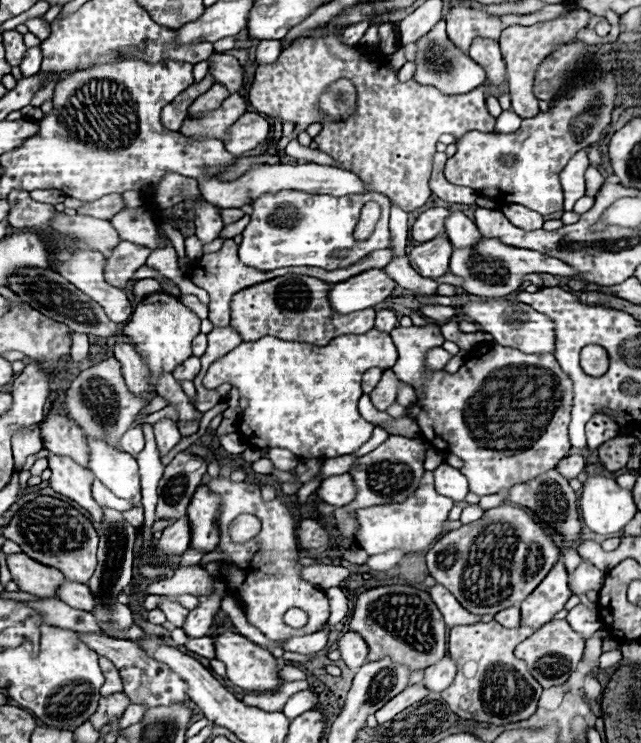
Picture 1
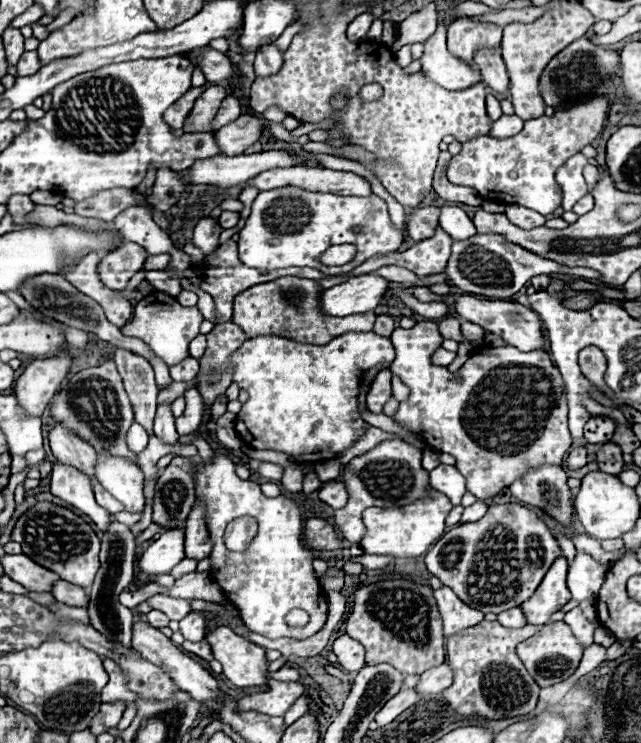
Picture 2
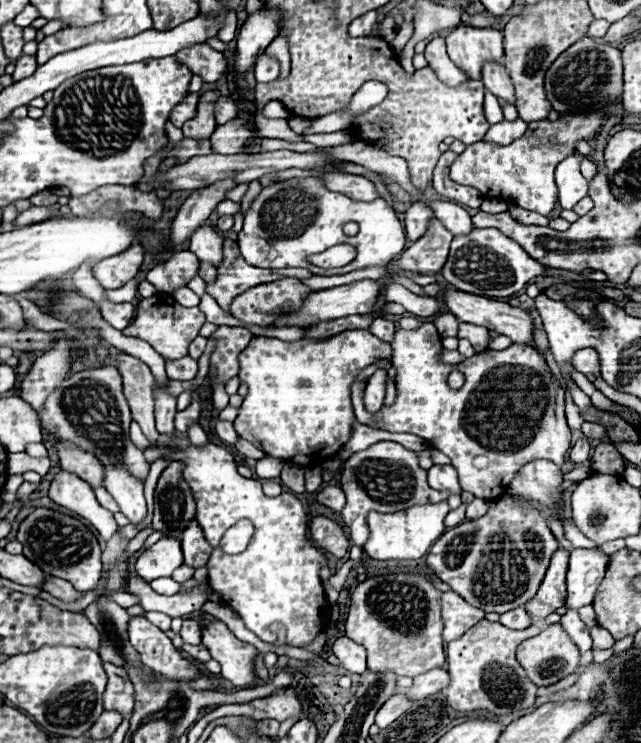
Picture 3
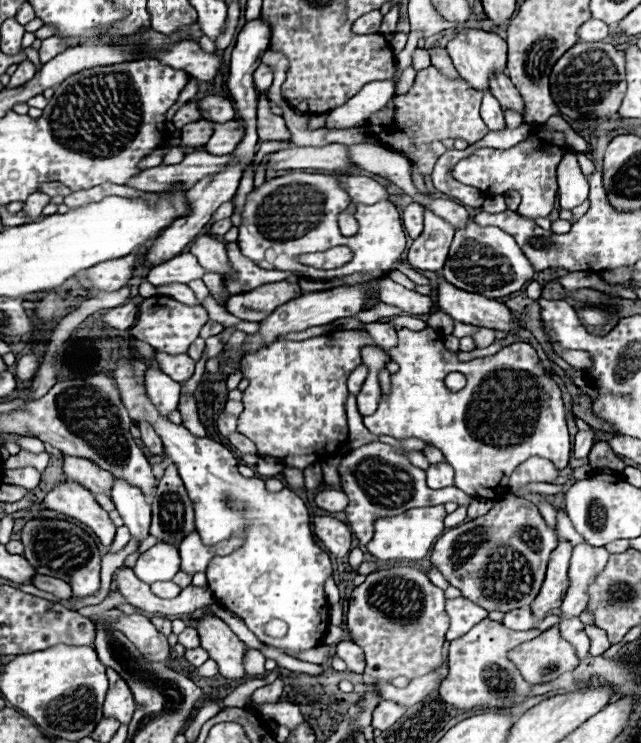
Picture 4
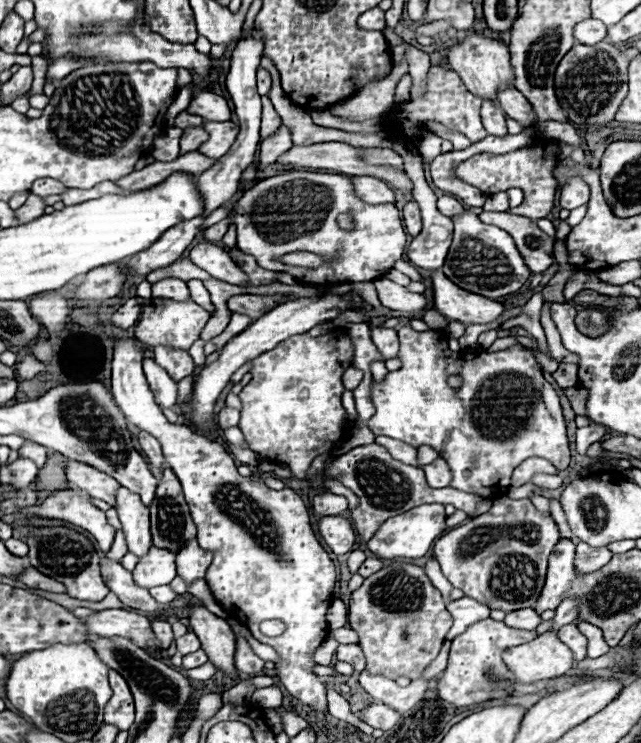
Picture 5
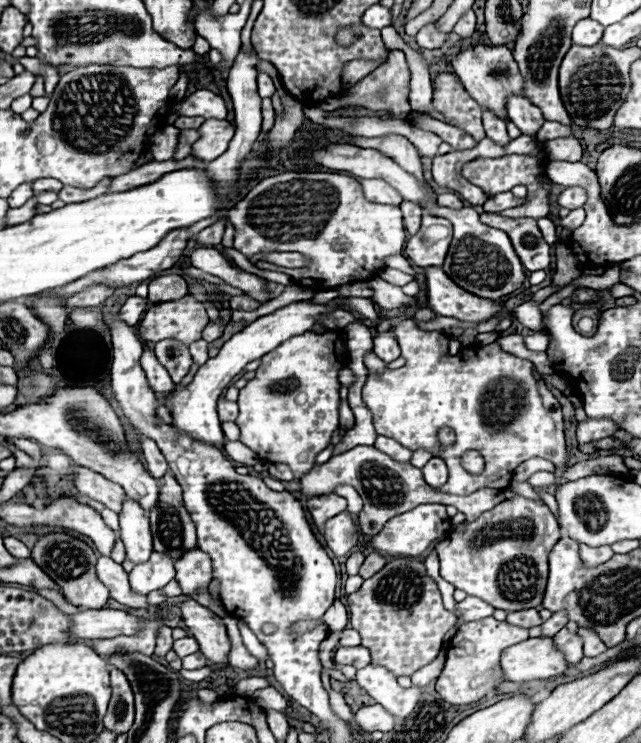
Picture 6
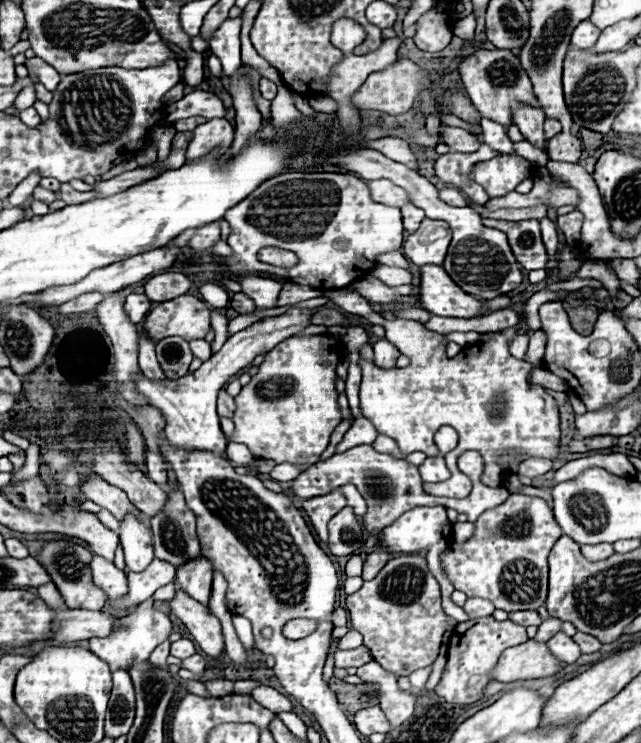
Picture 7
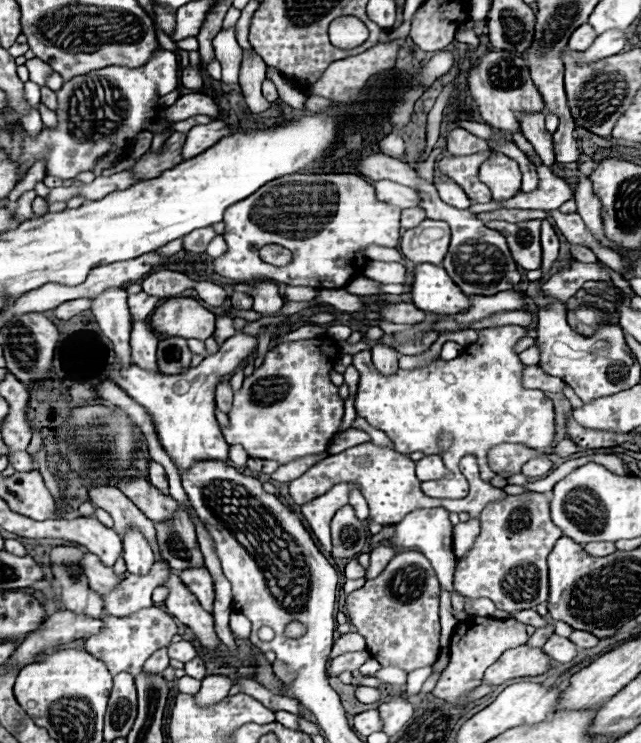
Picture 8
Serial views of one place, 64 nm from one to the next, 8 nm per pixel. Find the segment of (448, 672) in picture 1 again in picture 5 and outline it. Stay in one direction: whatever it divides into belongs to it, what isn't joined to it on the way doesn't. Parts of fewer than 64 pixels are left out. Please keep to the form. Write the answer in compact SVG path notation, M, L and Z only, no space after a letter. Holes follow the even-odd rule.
M366 670L360 674L360 684L372 698L386 702L388 706L392 706L394 710L398 710L402 714L424 698L424 694L428 690L428 682L430 680L418 678L418 680L412 680L410 686L402 688L402 686L394 684L390 678L372 676L372 674L366 674Z

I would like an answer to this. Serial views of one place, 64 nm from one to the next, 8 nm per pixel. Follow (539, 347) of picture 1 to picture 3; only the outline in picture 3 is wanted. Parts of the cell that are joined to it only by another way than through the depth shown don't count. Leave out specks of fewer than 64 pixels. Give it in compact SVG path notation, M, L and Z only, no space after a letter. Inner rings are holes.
M450 288L444 290L444 304L446 304L448 312L452 312L460 322L484 326L490 332L510 336L512 344L532 346L532 342L534 342L534 320L530 316L530 312L526 312L518 306L510 306L506 302L498 302L498 300L490 300L490 298L478 298L474 294L462 294L460 290L450 290Z

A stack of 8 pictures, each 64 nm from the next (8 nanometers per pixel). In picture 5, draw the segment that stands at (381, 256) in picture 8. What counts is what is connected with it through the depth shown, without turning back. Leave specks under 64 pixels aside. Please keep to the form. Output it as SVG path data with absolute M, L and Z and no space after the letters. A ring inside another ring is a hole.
M398 260L398 262L394 264L394 268L396 268L396 270L400 270L402 274L406 274L410 280L414 280L414 282L422 282L422 276L416 272L416 268L414 268L410 262Z

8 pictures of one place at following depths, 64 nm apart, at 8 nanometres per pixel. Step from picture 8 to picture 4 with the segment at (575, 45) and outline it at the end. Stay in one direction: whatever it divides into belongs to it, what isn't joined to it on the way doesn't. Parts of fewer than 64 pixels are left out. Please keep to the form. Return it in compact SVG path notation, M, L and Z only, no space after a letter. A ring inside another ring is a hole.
M590 18L590 22L580 26L578 36L580 36L582 42L600 42L608 36L608 26L604 22L598 22L598 20Z

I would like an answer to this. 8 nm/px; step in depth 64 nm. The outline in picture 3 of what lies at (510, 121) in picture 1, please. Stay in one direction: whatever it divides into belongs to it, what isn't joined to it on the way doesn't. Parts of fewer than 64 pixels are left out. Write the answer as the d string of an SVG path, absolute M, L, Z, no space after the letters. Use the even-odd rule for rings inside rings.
M518 117L518 120L502 122L492 125L483 140L496 142L496 144L510 144L514 138L520 138L527 130L528 124Z

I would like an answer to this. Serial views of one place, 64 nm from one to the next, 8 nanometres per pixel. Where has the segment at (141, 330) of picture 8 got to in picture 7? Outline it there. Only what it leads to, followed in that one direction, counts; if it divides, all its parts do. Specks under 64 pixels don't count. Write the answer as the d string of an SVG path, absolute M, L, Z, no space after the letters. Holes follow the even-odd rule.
M140 334L140 350L138 350L138 364L144 372L146 378L154 380L154 382L162 382L166 380L164 370L160 368L158 360L156 360L156 352L154 352L154 342L150 338L146 338L144 334Z

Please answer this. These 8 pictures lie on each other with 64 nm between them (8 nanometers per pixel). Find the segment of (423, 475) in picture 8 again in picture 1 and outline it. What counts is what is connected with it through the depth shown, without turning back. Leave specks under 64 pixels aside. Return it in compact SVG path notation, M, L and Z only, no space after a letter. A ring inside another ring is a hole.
M440 464L434 470L434 484L436 484L436 492L438 494L448 496L454 502L464 500L466 494L468 494L466 476L458 468L452 468L450 464Z

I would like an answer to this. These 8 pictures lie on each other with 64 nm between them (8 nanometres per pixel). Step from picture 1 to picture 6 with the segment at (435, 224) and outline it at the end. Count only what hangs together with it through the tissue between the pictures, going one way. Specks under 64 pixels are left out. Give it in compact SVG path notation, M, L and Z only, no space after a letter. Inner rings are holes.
M402 202L400 210L404 214L404 228L408 234L416 234L420 228L420 218L422 218L422 208L414 202Z

